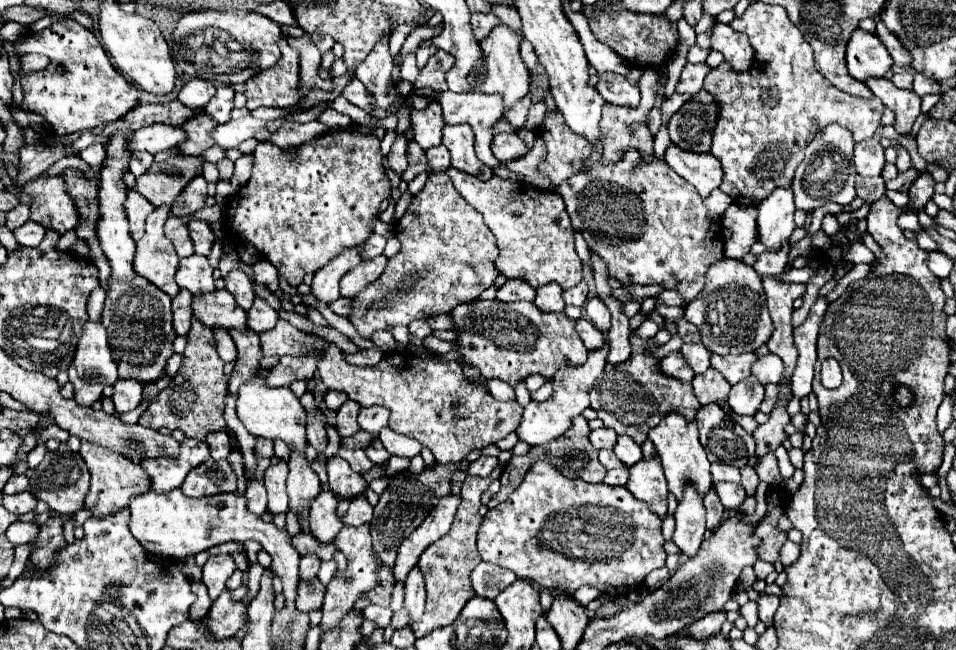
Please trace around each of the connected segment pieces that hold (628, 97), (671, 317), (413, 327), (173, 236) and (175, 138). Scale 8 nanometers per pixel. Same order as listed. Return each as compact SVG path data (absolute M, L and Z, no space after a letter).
M598 73L598 83L594 87L608 103L614 103L614 105L636 107L640 101L638 87L618 73Z
M657 301L657 312L665 319L672 323L676 323L676 319L679 319L684 315L684 309L681 307L666 306L663 302Z
M424 319L412 321L412 323L408 325L408 329L410 329L410 333L412 333L412 335L416 335L418 339L424 339L424 337L428 337L428 335L432 333L430 325L428 325Z
M172 215L172 217L166 221L164 231L166 231L168 239L174 243L178 257L188 257L188 255L194 253L194 245L192 245L192 239L190 239L188 225L182 223L178 217Z
M154 123L150 127L134 131L128 137L128 149L130 151L148 151L154 155L158 151L166 151L166 149L176 147L184 139L186 139L186 133L180 127Z

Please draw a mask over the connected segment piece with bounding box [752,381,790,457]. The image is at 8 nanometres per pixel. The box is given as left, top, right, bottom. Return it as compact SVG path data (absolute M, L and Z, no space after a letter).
M780 381L780 397L778 397L778 403L774 405L774 411L770 413L770 421L764 425L758 425L758 429L752 433L756 441L756 457L764 457L772 453L788 437L784 433L784 425L790 423L790 417L786 413L788 395L790 395L790 383Z

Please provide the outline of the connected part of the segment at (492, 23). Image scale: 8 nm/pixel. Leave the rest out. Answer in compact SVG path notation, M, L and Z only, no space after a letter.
M474 13L470 21L472 21L474 37L478 41L482 41L492 31L492 27L496 27L500 23L500 19L496 19L496 15L492 15L492 13Z

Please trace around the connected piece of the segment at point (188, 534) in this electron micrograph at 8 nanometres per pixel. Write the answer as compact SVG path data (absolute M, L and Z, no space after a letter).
M180 489L168 493L146 491L136 495L130 501L130 533L140 541L140 545L156 557L166 559L184 559L186 555L196 555L214 545L236 541L244 543L246 539L258 541L272 557L272 565L276 575L284 583L286 609L296 611L296 587L298 587L298 559L300 553L290 541L286 529L278 529L272 523L264 523L258 515L248 513L244 495L238 493L220 493L212 497L186 497Z

